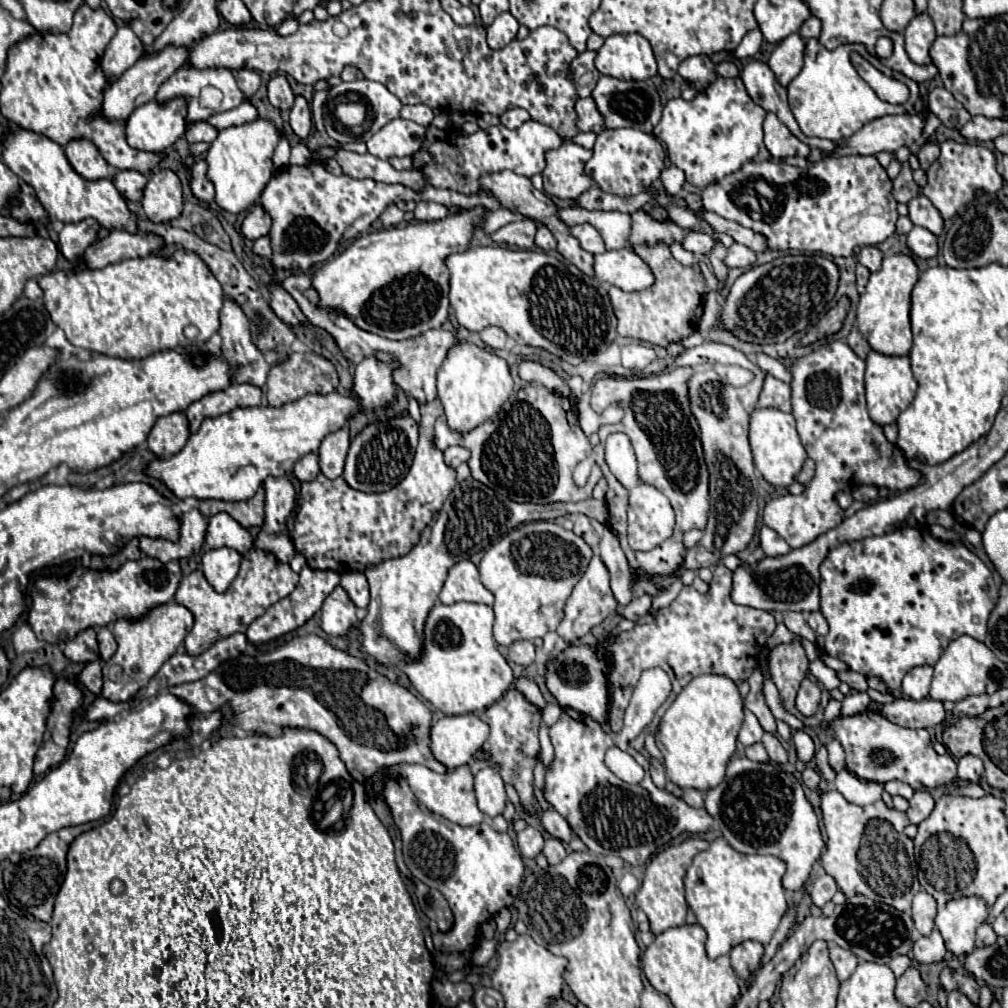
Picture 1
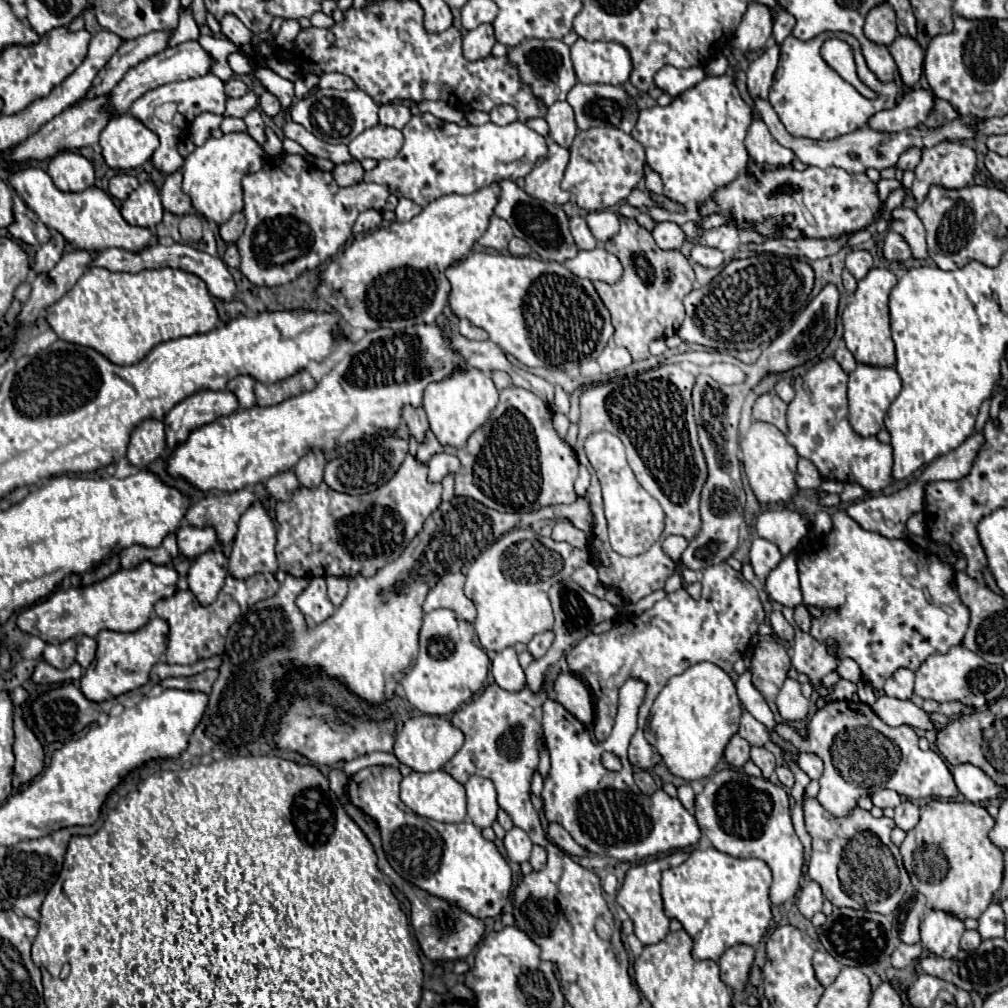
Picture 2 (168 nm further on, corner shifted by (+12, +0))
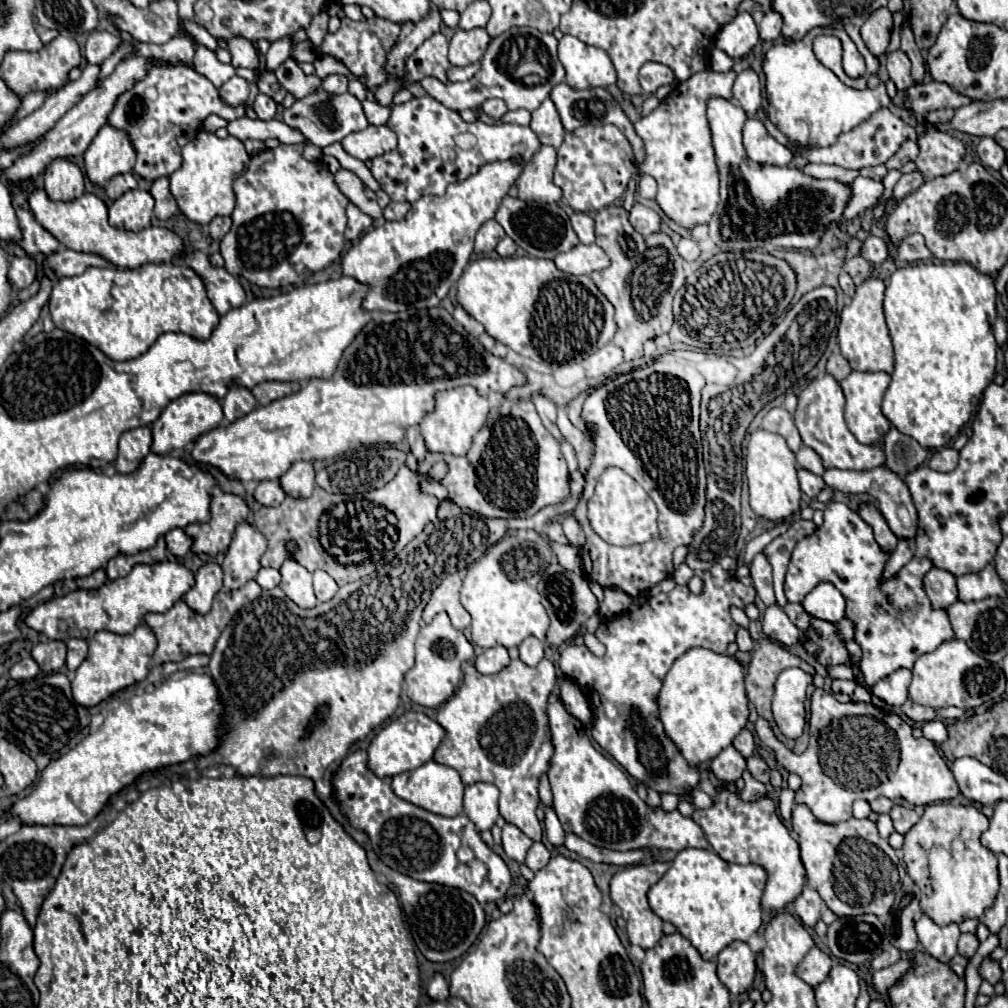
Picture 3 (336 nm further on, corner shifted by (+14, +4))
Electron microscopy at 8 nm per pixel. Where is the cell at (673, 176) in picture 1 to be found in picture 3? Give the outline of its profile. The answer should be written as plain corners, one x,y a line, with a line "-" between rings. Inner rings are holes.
642,174
640,184
638,184
638,194
640,194
642,198
654,198
654,196
656,196
656,180
654,180
652,176

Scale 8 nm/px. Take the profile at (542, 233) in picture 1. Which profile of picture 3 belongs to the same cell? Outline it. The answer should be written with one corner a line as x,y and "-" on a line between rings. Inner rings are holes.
502,238
500,242
498,242
498,246
496,246
496,252
498,252
498,256
502,256
502,258
508,258
508,256
514,256
514,252
516,252
516,244
514,244
514,240
512,238

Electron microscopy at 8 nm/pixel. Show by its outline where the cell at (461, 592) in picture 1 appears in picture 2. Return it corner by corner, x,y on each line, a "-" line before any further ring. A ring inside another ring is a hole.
462,572
444,574
426,596
424,612
432,612
436,608
450,608
458,614
458,618
474,622
476,610
474,602
470,602
470,598
466,598
464,594
464,580
466,576

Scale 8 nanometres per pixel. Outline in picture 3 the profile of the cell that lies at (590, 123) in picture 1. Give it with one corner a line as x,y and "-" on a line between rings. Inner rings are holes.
544,100
540,104
540,108
532,112
530,128
542,144
548,144
554,148
558,148
562,144
564,134
566,134
564,126
560,122
560,116
556,114
556,106
550,100

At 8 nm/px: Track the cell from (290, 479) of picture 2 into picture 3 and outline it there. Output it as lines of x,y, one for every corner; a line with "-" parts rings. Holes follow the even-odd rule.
264,480
264,482
260,482
256,486
254,498
262,506
278,506
286,498
286,494
280,488
280,482
278,480

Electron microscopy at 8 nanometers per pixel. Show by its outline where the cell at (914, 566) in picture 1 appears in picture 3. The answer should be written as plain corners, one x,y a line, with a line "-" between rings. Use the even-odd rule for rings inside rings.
832,500
826,504
822,526
794,546
784,582
788,602
802,602
818,582
832,582
844,594
846,616
856,624
854,638
862,648
860,668
868,686
900,668
912,668
918,656
954,638
946,610
934,610
922,588
922,576
932,568
932,562
914,556
894,578
882,582
880,574
888,558
860,514

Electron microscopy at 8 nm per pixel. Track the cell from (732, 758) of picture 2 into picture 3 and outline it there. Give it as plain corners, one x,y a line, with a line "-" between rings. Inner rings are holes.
728,746
722,750
710,764
710,770
714,776
724,784
734,784
742,772
746,770
746,760
740,756
740,752
734,746

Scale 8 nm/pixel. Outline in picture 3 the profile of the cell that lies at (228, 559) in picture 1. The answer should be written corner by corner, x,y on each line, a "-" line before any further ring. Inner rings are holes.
216,562
204,564
196,572
196,584
184,596
184,602
196,610
196,614
206,614
212,608
216,592
222,588
222,568

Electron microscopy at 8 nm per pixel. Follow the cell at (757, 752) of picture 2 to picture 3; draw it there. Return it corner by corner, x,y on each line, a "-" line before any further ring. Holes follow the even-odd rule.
752,756
746,760
746,768
752,774
752,778
756,778
762,784
768,784
768,776
770,776
770,768
766,766
766,762
760,756

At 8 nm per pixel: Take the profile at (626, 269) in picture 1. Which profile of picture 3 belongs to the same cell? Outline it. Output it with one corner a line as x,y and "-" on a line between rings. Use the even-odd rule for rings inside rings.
578,244
572,250
558,254
554,258
554,264
558,270
564,270
566,274
592,274
594,270
604,270
610,264
610,260
600,246

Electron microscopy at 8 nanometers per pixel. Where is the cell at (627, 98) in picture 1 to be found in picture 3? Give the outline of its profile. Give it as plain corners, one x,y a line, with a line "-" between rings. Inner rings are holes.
566,82
562,84
556,84
550,92
550,100
554,102
558,114
560,114
560,120
562,120
562,126
564,130
576,130
580,126
586,126
588,122
594,124
594,126
600,126
600,124
612,124
616,126
626,138
628,142
632,144
632,150
634,150
634,156
636,156
636,164
640,166
640,162
644,160
644,144
640,140
640,136
634,132
634,126
632,122
626,118
626,114
620,110
620,106
614,102
614,98
610,96
610,92
606,88
590,88
590,90
574,90
570,88

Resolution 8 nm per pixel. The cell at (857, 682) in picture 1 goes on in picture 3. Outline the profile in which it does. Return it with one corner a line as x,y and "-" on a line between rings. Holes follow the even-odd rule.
834,680
834,682
832,682
832,692
842,692
842,694
852,696
852,692
854,692
856,686
858,686
858,684
856,684
854,680

